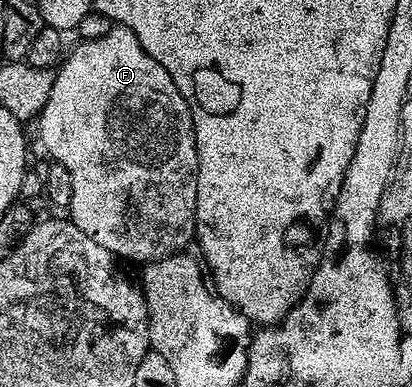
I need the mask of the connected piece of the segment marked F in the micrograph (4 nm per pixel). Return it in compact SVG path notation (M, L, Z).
M122 27L112 28L109 35L101 39L83 41L75 50L68 52L64 56L61 64L55 73L53 91L49 91L49 99L45 107L39 113L37 126L39 125L39 141L43 144L43 149L48 153L51 161L61 163L69 171L73 179L73 199L69 206L69 220L82 233L89 235L93 243L101 243L105 251L114 253L116 258L124 259L129 257L133 261L143 261L150 263L160 261L163 257L172 257L174 253L184 252L188 248L187 244L195 241L195 212L197 211L197 175L199 174L199 160L197 159L197 147L195 146L195 128L191 118L191 108L189 103L181 95L177 83L169 75L157 59L153 59L137 43L137 35L133 31Z

